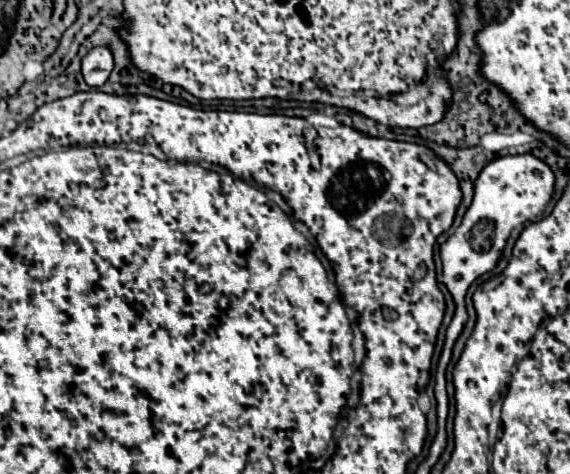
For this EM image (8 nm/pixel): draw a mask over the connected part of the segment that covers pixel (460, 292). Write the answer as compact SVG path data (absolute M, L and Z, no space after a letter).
M522 154L522 156L504 156L488 162L482 172L478 174L474 182L474 200L470 208L466 210L462 224L456 228L456 232L440 244L440 258L442 258L442 268L444 268L444 284L448 292L452 294L456 302L456 312L446 331L444 347L437 364L435 374L435 399L436 410L438 410L438 422L440 428L436 432L434 442L430 450L444 450L447 444L446 423L448 417L448 393L446 389L446 370L450 362L453 347L464 329L464 322L468 318L466 314L466 304L464 296L470 288L470 284L482 276L484 272L492 270L506 246L506 240L510 232L526 222L528 218L538 216L544 206L548 204L550 196L554 192L554 174L544 164L532 154Z

